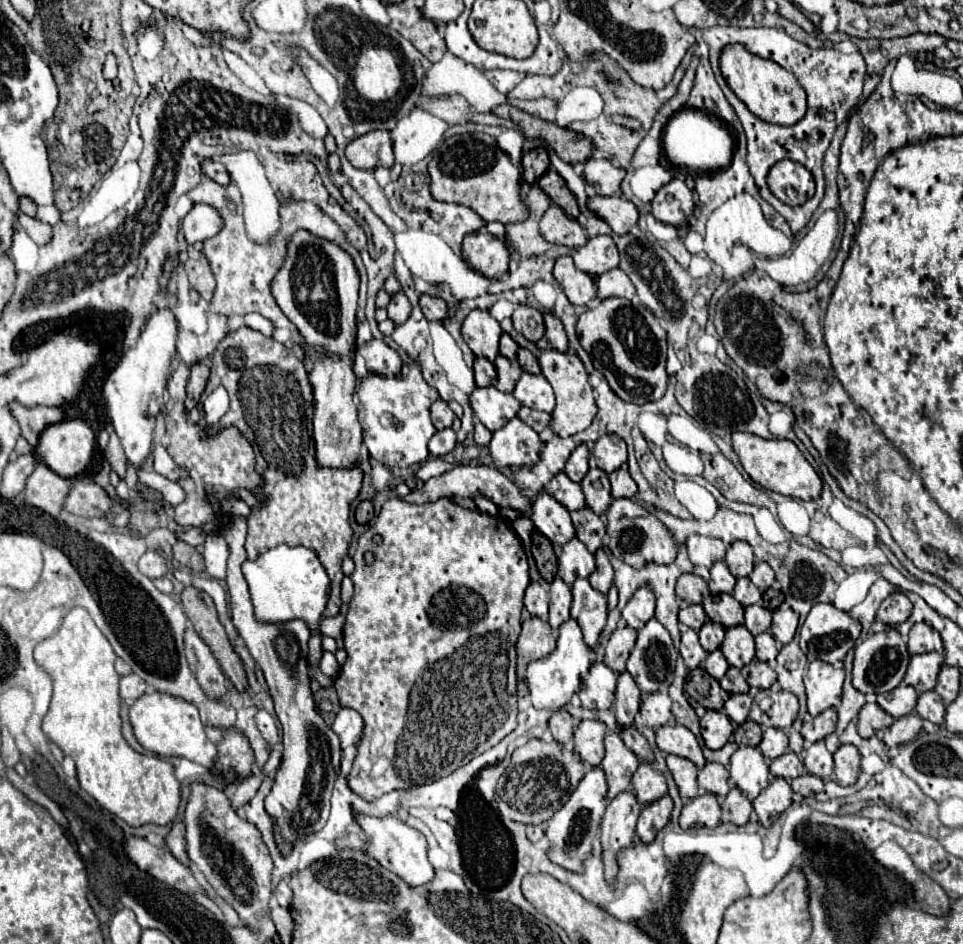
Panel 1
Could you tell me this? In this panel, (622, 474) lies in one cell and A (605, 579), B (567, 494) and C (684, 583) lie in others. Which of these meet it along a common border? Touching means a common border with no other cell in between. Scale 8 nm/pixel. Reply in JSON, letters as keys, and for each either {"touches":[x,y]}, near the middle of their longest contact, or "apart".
{"A":"apart","B":"apart","C":"apart"}

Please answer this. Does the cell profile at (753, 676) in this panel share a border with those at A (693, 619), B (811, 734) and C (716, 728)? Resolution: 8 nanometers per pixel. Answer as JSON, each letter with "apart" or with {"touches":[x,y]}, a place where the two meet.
{"A":"apart","B":"apart","C":"apart"}

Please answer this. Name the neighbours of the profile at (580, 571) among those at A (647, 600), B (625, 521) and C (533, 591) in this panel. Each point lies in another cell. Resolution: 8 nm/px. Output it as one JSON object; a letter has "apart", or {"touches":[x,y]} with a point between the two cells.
{"A":"apart","B":"apart","C":"apart"}

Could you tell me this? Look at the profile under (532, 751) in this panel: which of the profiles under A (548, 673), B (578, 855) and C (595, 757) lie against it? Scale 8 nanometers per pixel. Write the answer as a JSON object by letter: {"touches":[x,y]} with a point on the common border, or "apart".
{"A":"apart","B":{"touches":[569,797]},"C":{"touches":[579,757]}}

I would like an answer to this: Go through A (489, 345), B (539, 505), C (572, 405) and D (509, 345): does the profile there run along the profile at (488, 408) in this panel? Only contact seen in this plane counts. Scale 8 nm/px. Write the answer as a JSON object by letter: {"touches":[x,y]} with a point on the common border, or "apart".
{"A":"apart","B":"apart","C":"apart","D":"apart"}

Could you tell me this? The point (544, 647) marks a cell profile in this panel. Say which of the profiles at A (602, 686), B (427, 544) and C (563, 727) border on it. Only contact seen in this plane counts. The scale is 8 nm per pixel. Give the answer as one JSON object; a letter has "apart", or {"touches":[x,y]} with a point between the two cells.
{"A":"apart","B":{"touches":[516,659]},"C":"apart"}

